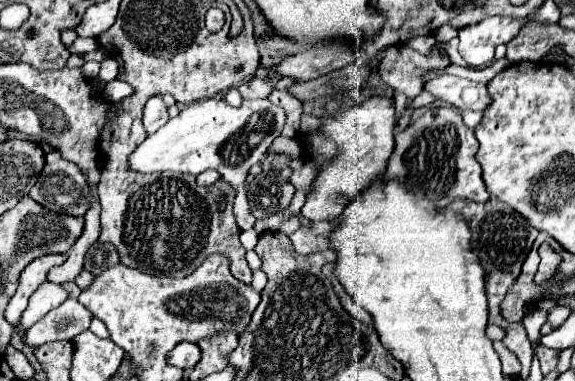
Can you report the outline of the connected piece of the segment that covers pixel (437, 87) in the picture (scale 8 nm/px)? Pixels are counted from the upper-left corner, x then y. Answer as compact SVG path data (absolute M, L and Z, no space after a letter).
M439 73L437 77L429 79L425 83L425 91L429 91L439 101L459 109L483 111L491 103L485 83L473 83L447 73Z

